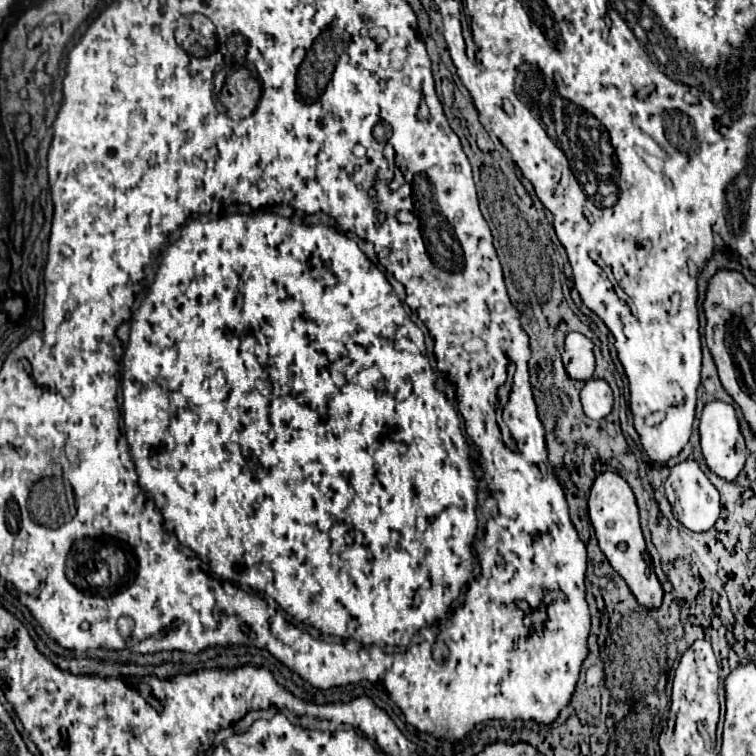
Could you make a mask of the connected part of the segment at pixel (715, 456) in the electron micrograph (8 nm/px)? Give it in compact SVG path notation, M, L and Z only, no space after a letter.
M712 400L704 406L700 416L700 444L702 444L702 454L708 468L724 480L730 480L730 482L736 480L736 476L740 474L746 462L746 442L740 432L740 422L732 404L722 400Z

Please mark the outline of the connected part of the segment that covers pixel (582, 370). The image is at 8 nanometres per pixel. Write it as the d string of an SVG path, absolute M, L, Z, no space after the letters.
M580 332L566 336L566 350L562 354L566 372L574 380L590 380L594 374L594 342Z

